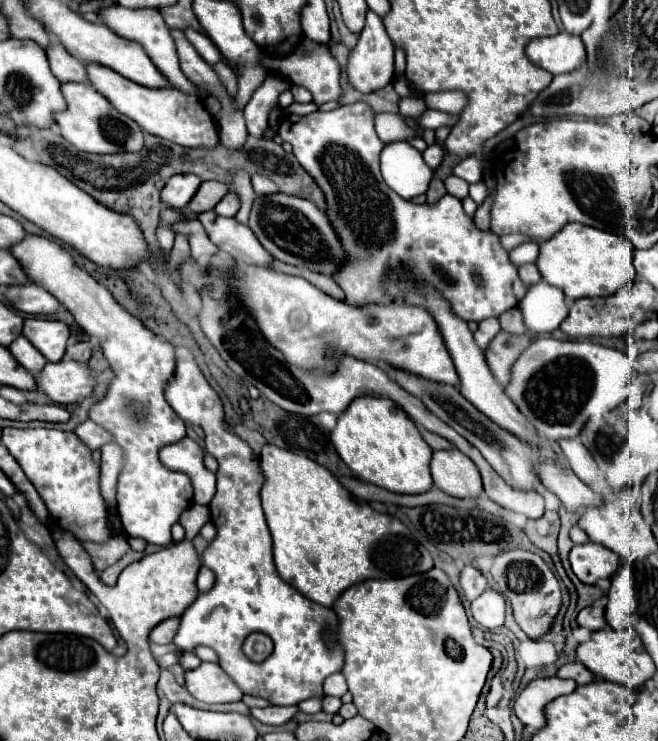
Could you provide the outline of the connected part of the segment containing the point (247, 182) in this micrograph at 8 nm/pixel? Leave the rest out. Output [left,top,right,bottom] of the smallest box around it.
[233,171,255,225]

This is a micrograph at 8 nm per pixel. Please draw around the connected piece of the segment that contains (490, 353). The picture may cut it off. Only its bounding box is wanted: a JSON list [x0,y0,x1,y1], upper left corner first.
[485,331,533,387]

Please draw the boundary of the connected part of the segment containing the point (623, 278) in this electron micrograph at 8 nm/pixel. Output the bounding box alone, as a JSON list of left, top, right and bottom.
[537,223,635,299]

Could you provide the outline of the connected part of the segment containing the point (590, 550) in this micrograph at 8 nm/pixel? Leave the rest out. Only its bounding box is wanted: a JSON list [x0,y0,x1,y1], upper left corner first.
[569,543,621,585]

